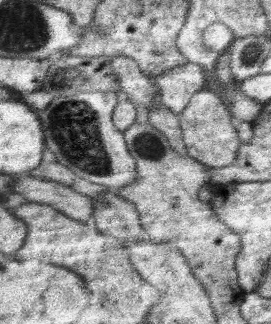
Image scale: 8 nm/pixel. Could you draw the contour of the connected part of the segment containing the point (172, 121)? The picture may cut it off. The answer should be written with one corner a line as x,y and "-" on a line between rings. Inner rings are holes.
160,92
152,95
152,103
148,109
148,122
162,132
163,136
166,136
174,152
188,155
180,130
180,117
170,111
169,107
162,106

